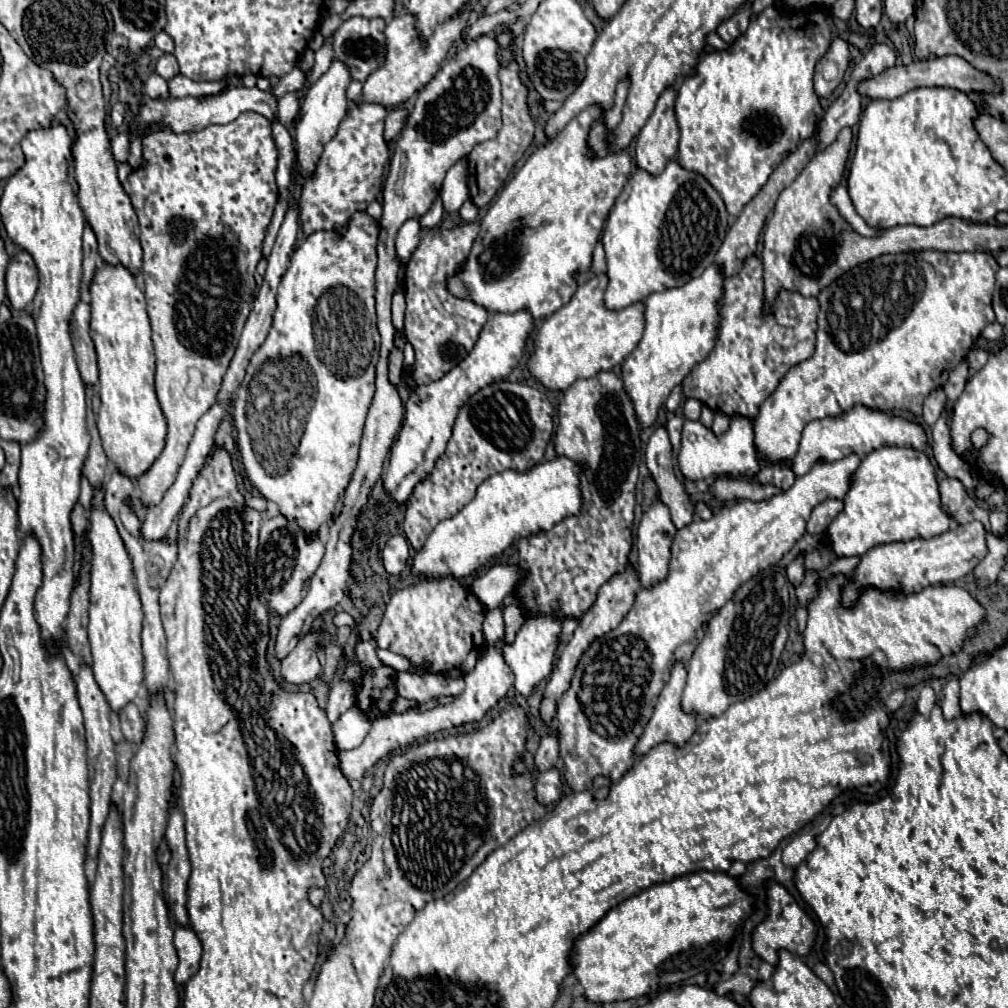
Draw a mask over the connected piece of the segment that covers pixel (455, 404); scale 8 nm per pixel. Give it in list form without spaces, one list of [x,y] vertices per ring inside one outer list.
[[[527,309],[515,313],[493,313],[487,319],[479,341],[465,357],[465,361],[453,367],[439,381],[433,381],[429,385],[417,385],[411,391],[411,397],[405,403],[403,427],[395,445],[391,447],[391,459],[385,469],[385,489],[391,501],[399,503],[409,499],[409,493],[413,493],[413,485],[417,485],[417,481],[421,481],[421,477],[425,477],[425,473],[433,469],[433,461],[437,461],[437,457],[445,451],[459,409],[481,387],[493,383],[495,379],[507,377],[517,367],[525,353],[527,337],[533,333],[533,329],[535,319]]]

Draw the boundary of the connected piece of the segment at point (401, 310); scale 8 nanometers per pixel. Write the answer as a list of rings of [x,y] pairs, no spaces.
[[[395,291],[395,295],[393,295],[393,325],[395,325],[397,333],[401,333],[403,315],[405,315],[405,297],[401,291]]]

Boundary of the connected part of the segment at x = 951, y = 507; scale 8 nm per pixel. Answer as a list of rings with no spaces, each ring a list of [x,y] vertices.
[[[943,477],[941,485],[941,503],[947,509],[947,513],[957,523],[969,523],[973,519],[981,521],[988,533],[991,532],[989,513],[980,507],[975,499],[965,491],[963,483],[955,477]]]

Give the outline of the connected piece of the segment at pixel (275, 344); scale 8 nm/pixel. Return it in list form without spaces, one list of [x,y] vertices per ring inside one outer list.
[[[357,211],[349,217],[345,233],[315,231],[315,233],[307,235],[299,247],[295,247],[293,255],[291,255],[291,265],[279,283],[273,327],[267,335],[267,339],[263,341],[263,345],[251,357],[247,375],[245,375],[243,383],[239,385],[237,397],[235,397],[233,423],[239,433],[237,447],[239,447],[249,481],[261,491],[261,495],[265,499],[279,503],[281,513],[285,517],[289,517],[291,521],[297,521],[309,535],[319,527],[319,523],[327,523],[329,519],[333,519],[335,503],[345,493],[349,479],[355,471],[359,443],[361,443],[361,435],[363,435],[363,427],[365,427],[365,417],[367,417],[367,411],[369,411],[369,405],[373,399],[373,377],[375,377],[375,363],[377,363],[377,353],[379,353],[379,333],[377,333],[377,315],[375,315],[375,297],[373,297],[373,277],[375,277],[375,267],[377,267],[377,241],[379,241],[379,223],[367,211]]]

